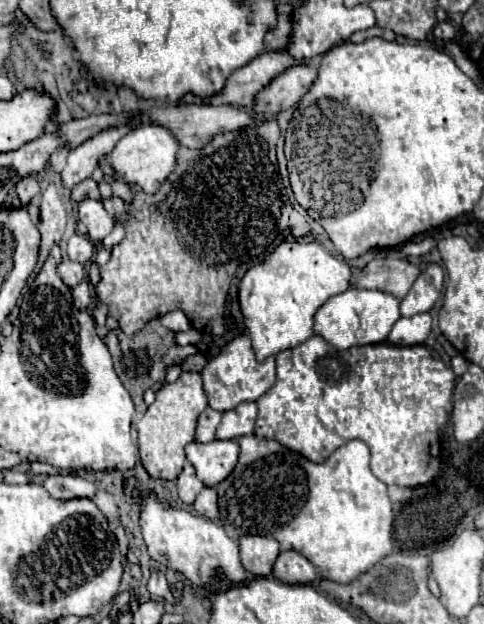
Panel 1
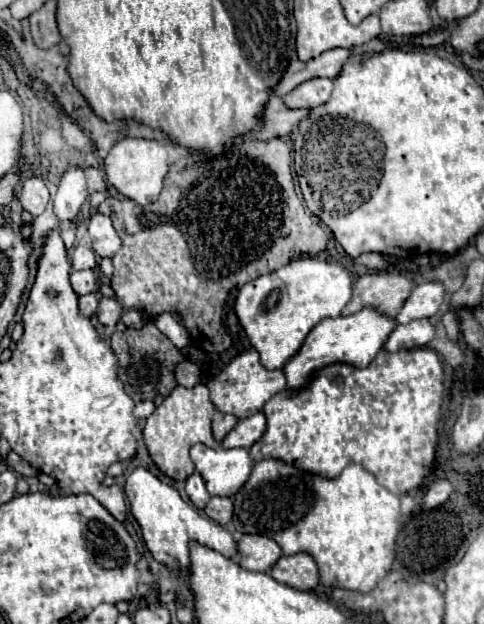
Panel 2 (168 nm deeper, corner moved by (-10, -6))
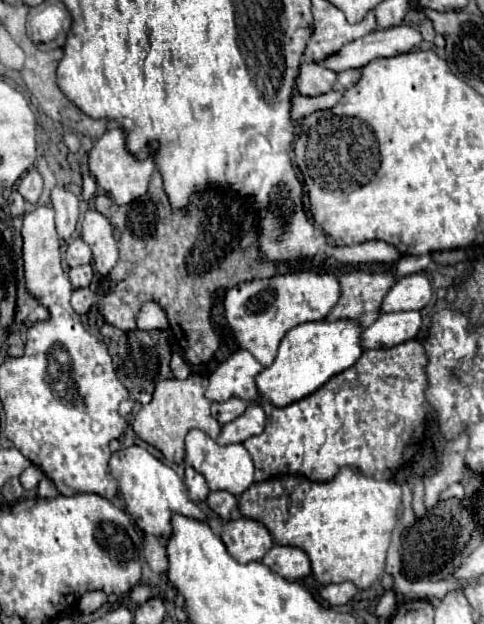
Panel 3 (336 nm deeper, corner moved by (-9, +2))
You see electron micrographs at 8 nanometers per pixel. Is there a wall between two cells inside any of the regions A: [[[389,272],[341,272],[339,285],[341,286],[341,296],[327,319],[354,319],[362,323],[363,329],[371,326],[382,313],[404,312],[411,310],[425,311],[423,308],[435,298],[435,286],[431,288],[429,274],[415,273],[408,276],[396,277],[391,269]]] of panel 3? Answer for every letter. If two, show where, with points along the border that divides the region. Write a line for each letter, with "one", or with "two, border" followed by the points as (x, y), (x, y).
A: two, border (397, 278), (382, 300), (381, 313)

